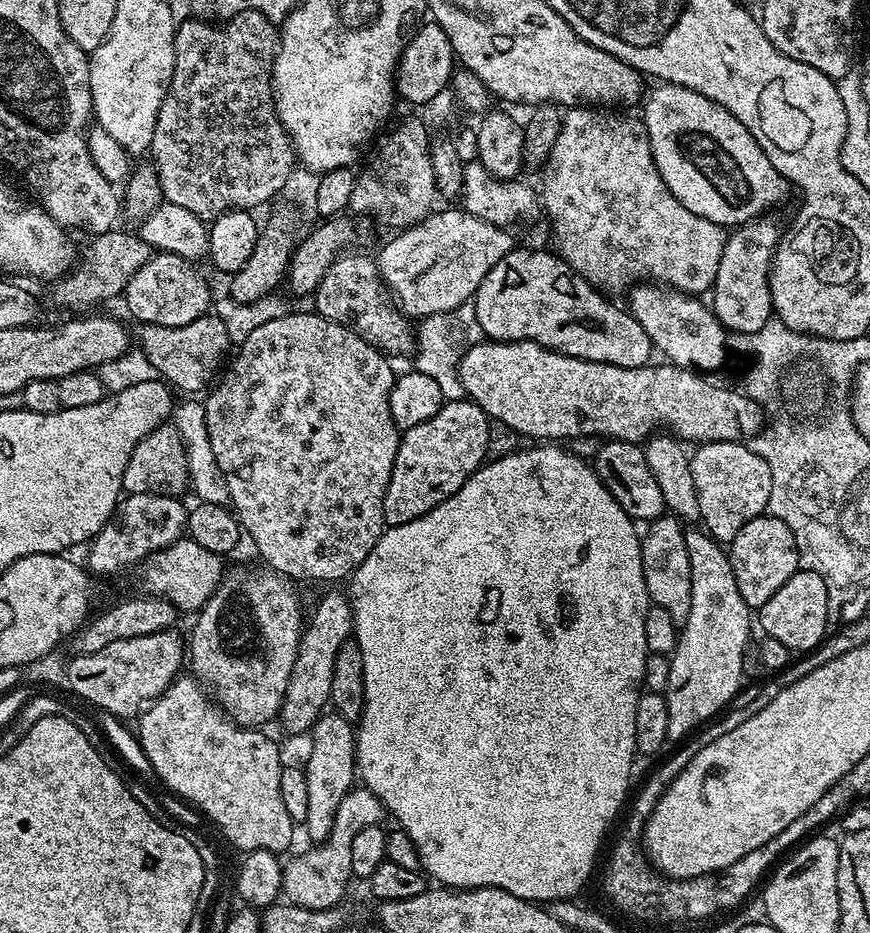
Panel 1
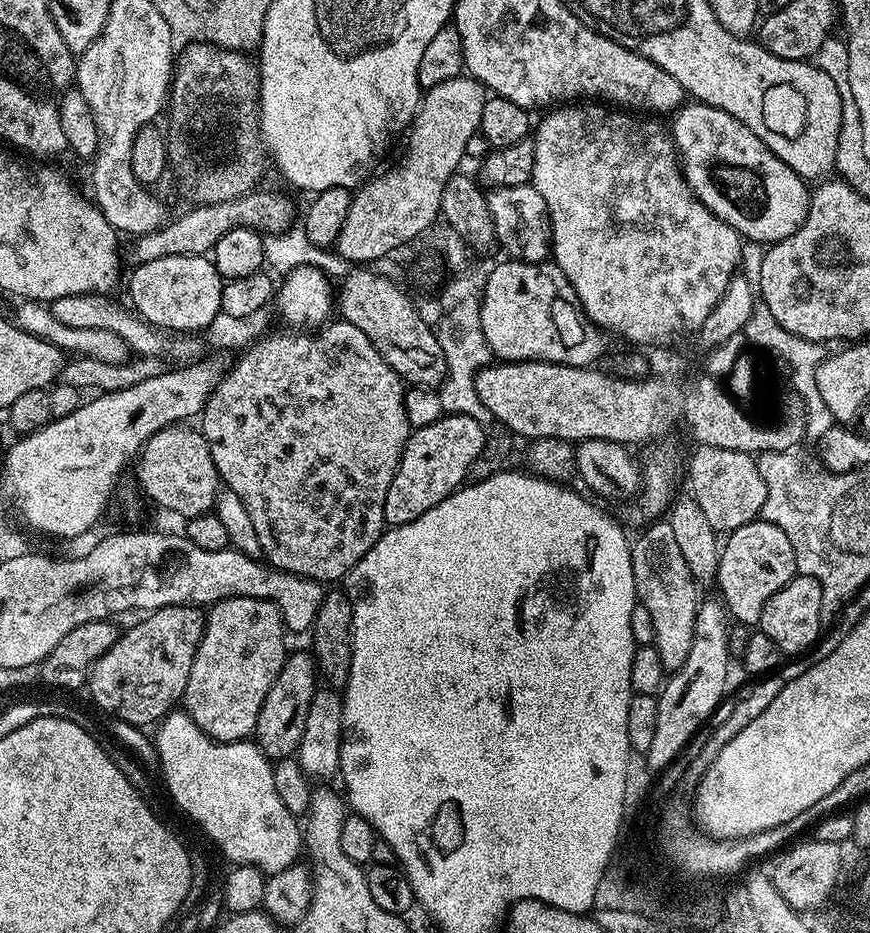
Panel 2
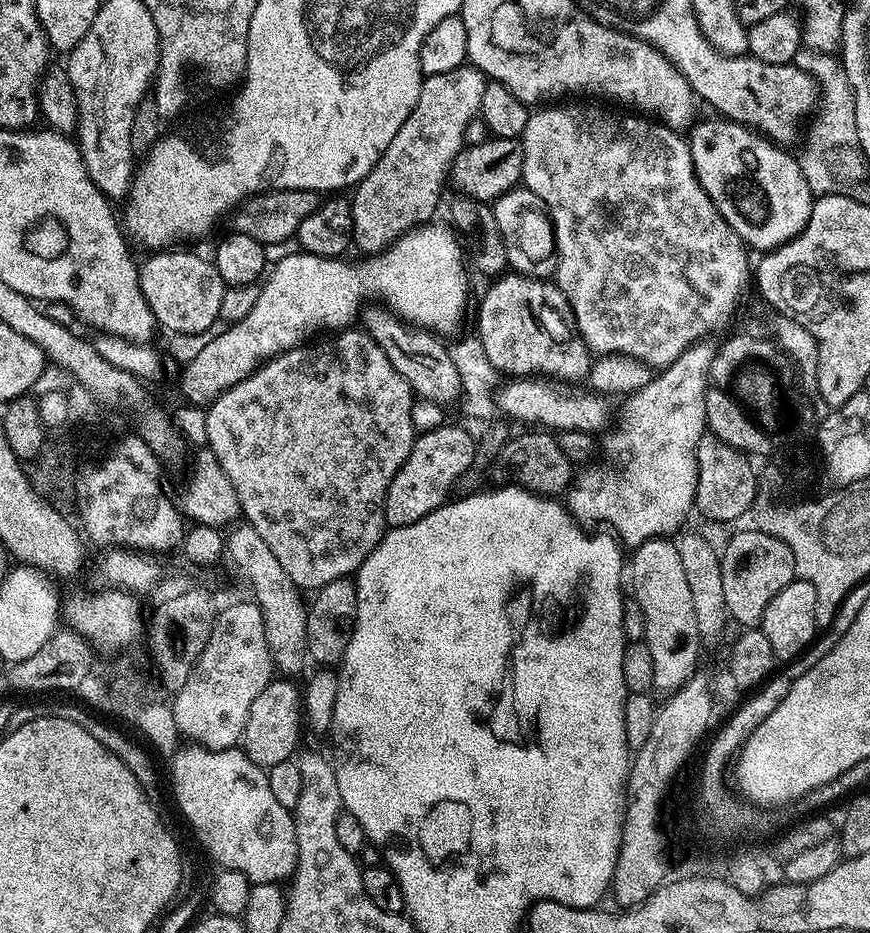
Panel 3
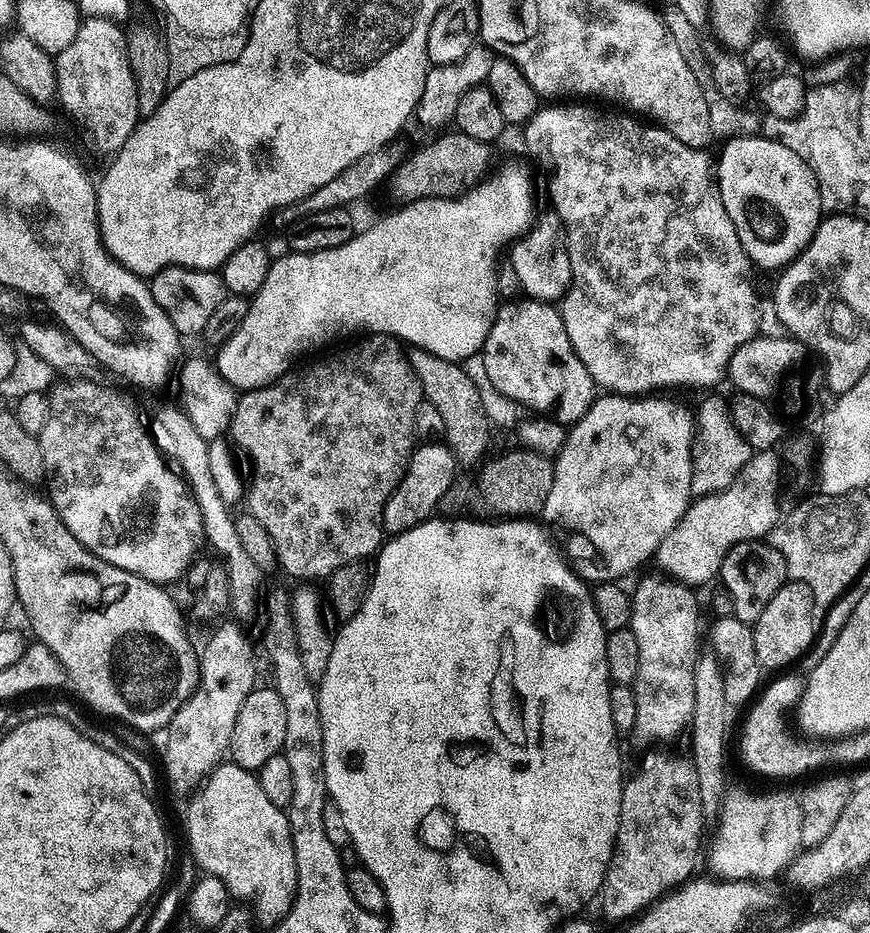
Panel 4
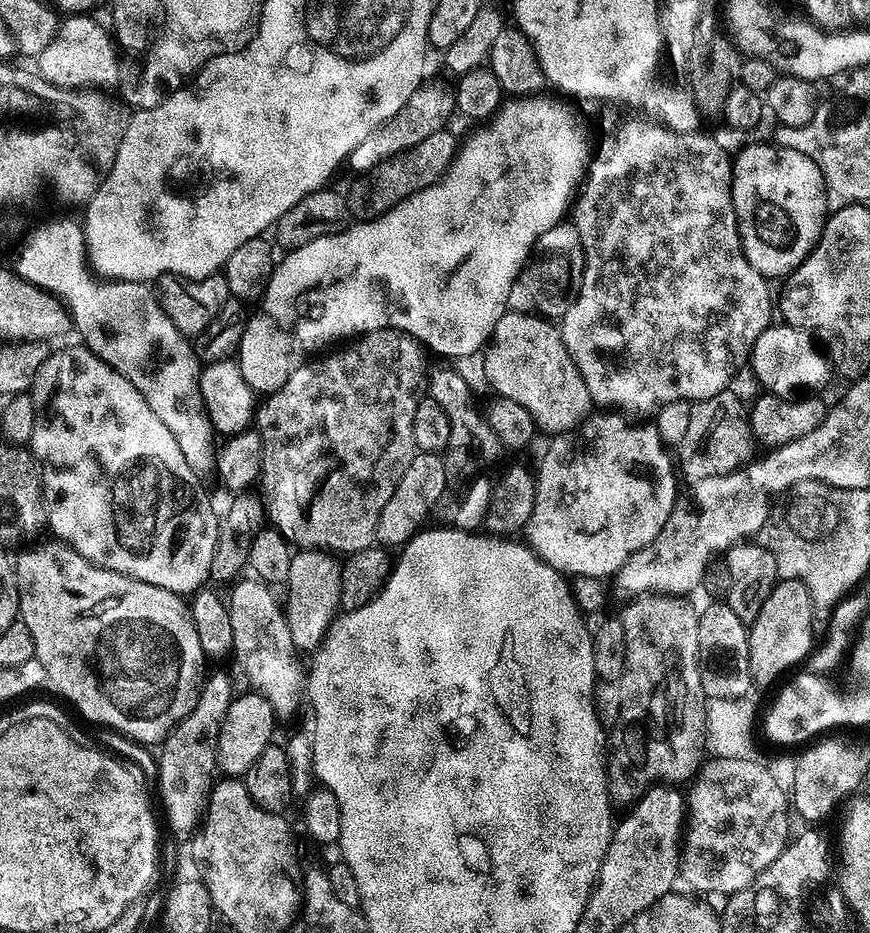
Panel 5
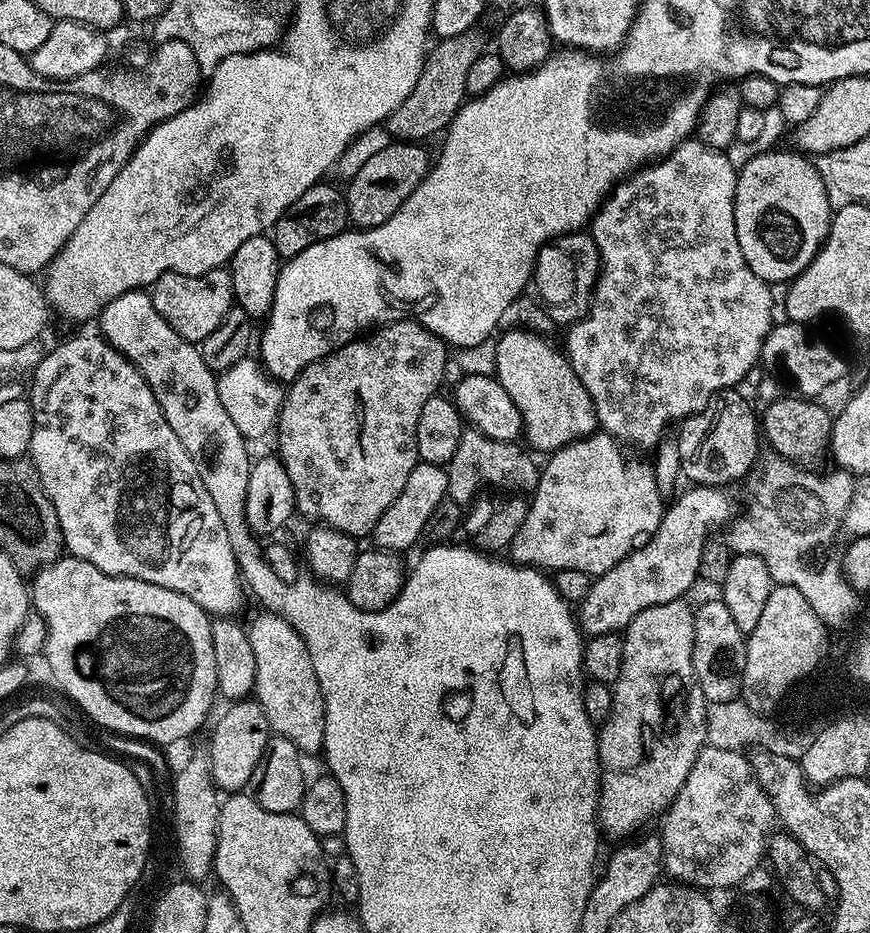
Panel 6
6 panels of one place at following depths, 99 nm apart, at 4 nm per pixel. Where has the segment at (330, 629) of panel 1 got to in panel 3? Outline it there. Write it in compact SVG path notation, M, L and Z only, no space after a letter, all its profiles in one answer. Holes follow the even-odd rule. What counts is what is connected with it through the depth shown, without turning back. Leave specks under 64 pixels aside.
M273 678L250 702L250 714L246 718L242 751L262 769L278 766L278 762L286 762L297 755L300 744L300 726L302 728L302 694L288 678Z

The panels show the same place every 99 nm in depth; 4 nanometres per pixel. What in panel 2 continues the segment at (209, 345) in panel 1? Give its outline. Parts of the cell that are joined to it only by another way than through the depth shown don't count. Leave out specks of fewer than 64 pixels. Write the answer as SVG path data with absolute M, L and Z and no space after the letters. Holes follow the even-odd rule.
M92 293L90 295L66 295L51 301L48 306L54 318L64 326L72 328L96 328L115 332L125 341L127 349L143 358L164 359L182 355L188 348L182 338L171 338L163 329L153 327L137 316L131 309L112 301L109 295ZM170 339L174 340L171 341Z

